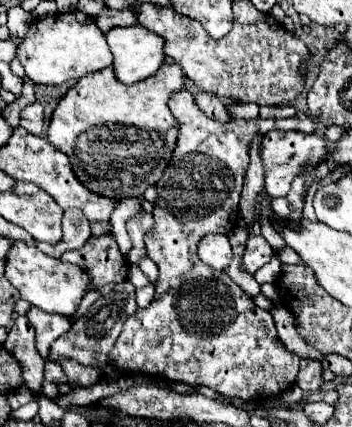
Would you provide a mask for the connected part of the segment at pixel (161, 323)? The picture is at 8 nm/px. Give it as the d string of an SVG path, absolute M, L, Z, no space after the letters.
M182 89L178 91L172 99L170 99L170 109L174 113L174 117L178 119L178 127L180 127L180 135L178 135L178 147L174 151L174 157L170 159L170 169L164 171L162 179L156 183L158 187L158 201L154 205L154 219L156 219L156 227L154 227L154 233L146 235L146 251L148 251L148 257L158 265L158 271L160 271L160 279L156 283L156 297L154 301L150 303L150 307L146 309L138 309L132 317L126 319L126 325L116 341L116 357L110 357L110 369L120 375L124 375L124 371L128 373L134 373L134 375L148 375L148 377L160 377L160 379L172 379L172 381L182 381L182 383L188 383L188 385L210 385L214 387L218 393L222 395L230 395L230 397L240 397L240 399L262 399L262 397L270 397L270 395L280 395L284 389L288 389L294 381L296 381L296 375L298 375L298 365L300 365L300 357L292 351L288 351L284 347L284 343L278 339L278 331L276 331L276 325L272 321L272 315L264 309L258 309L252 301L250 295L246 295L224 271L214 271L210 267L206 267L200 259L198 259L198 241L212 233L212 231L232 231L234 225L238 223L238 201L240 201L240 191L242 191L242 183L244 183L244 175L246 175L246 169L248 169L248 161L250 161L250 145L254 141L254 137L262 137L266 135L268 131L272 129L278 130L298 130L302 133L313 133L315 127L313 121L308 116L295 116L291 119L250 119L250 121L244 121L244 119L234 119L234 123L218 123L210 117L206 117L206 113L202 109L198 109L194 97L190 95L190 91Z

